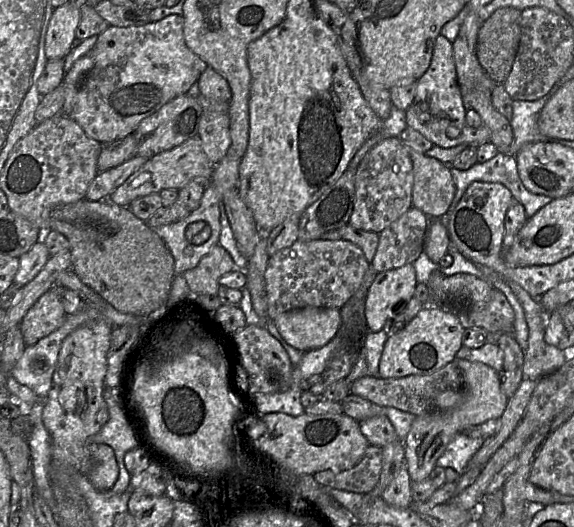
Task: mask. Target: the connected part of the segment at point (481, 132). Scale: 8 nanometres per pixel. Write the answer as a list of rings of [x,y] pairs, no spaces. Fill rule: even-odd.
[[[442,34],[434,43],[431,63],[426,72],[416,81],[416,93],[413,102],[405,111],[407,126],[420,132],[434,145],[449,148],[460,144],[480,144],[490,141],[491,132],[488,127],[471,127],[465,121],[466,107],[461,96],[461,89],[457,81],[457,71],[453,57],[453,45]],[[455,125],[460,129],[456,137],[448,137],[446,129]]]

